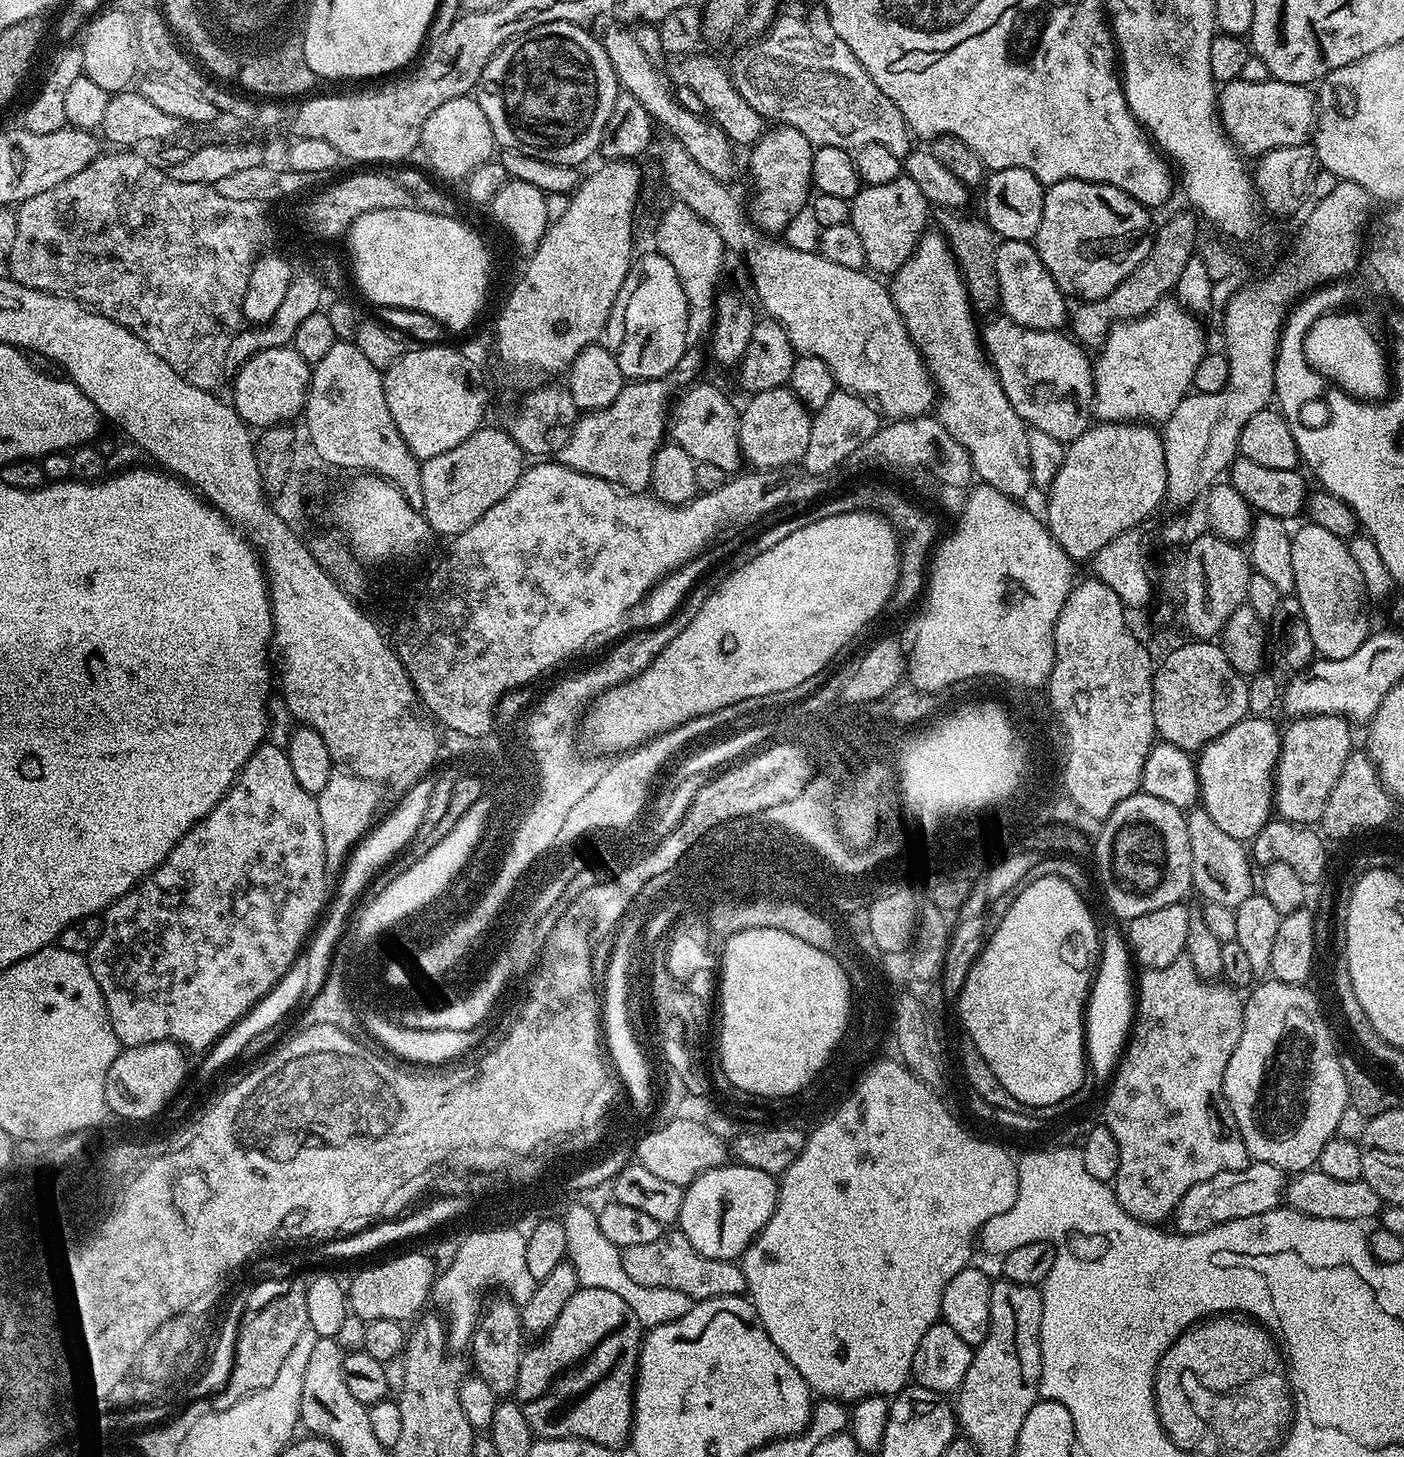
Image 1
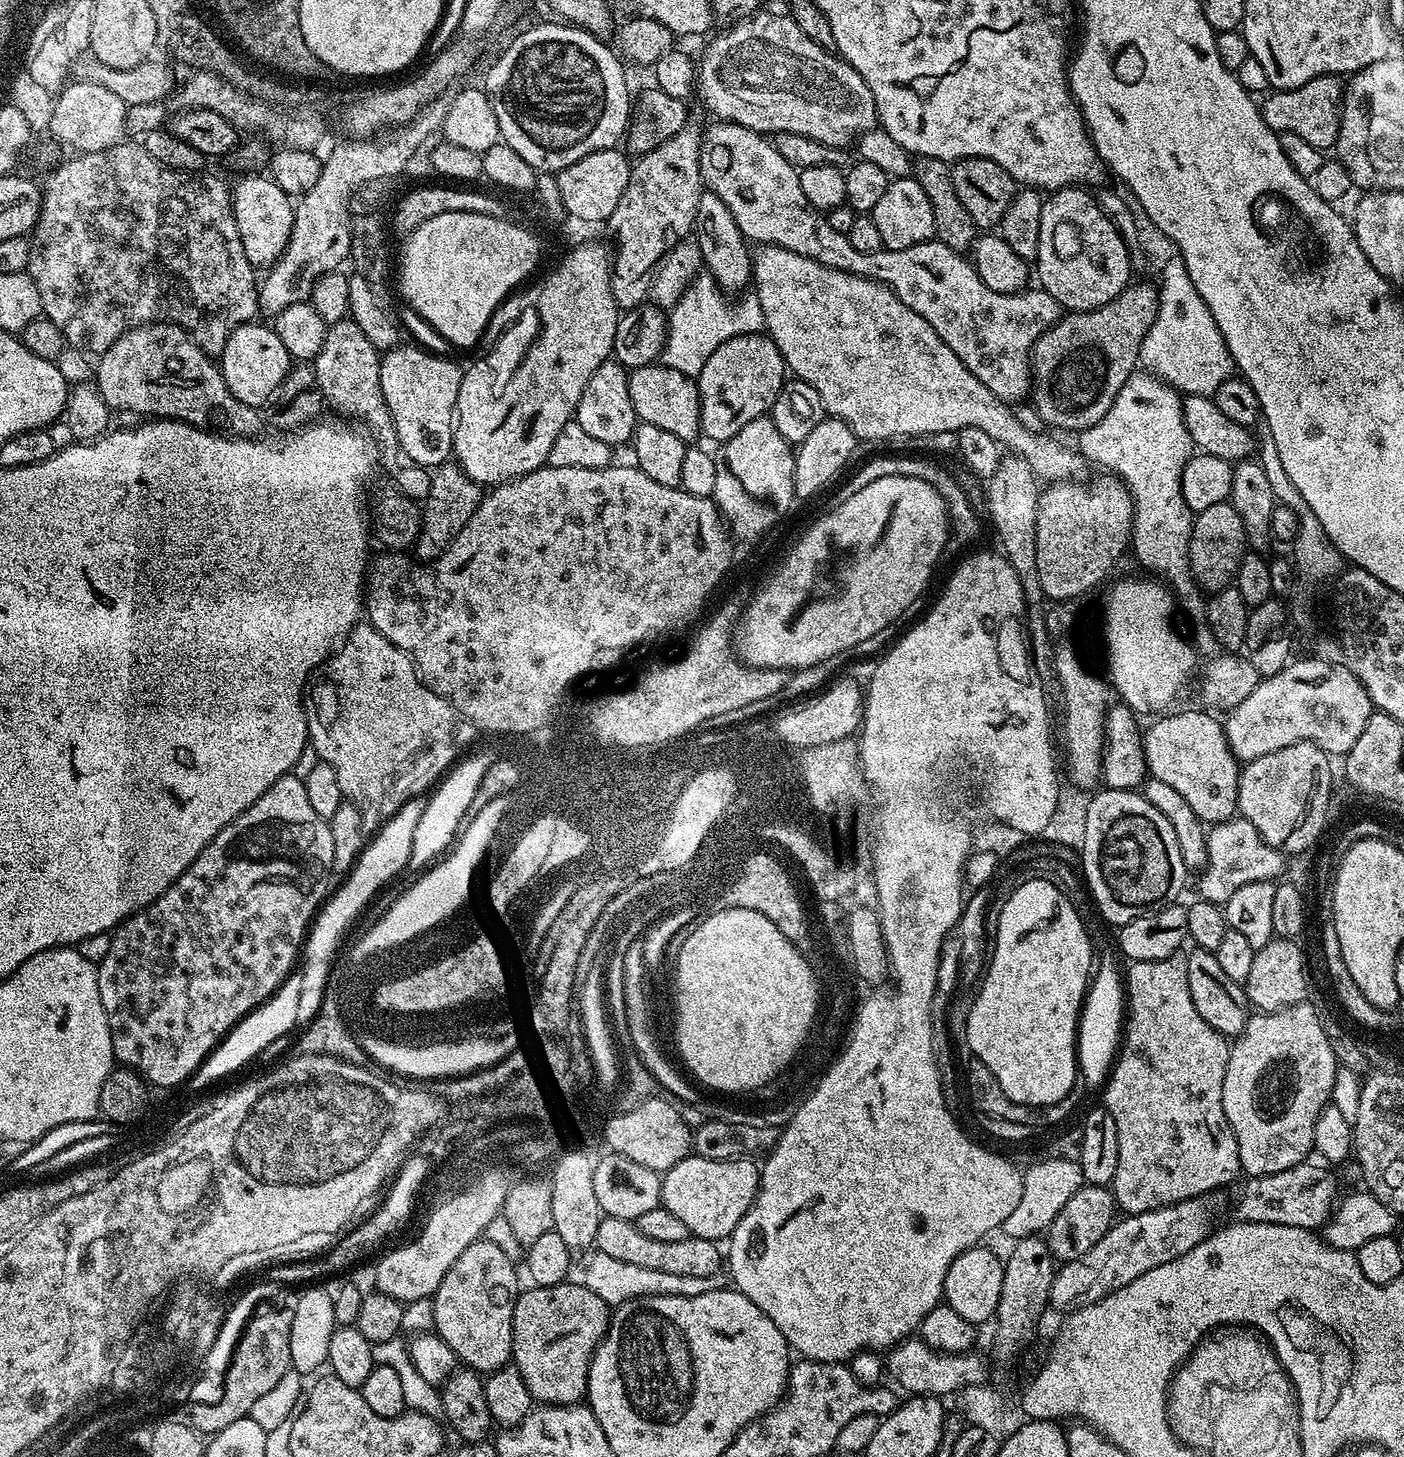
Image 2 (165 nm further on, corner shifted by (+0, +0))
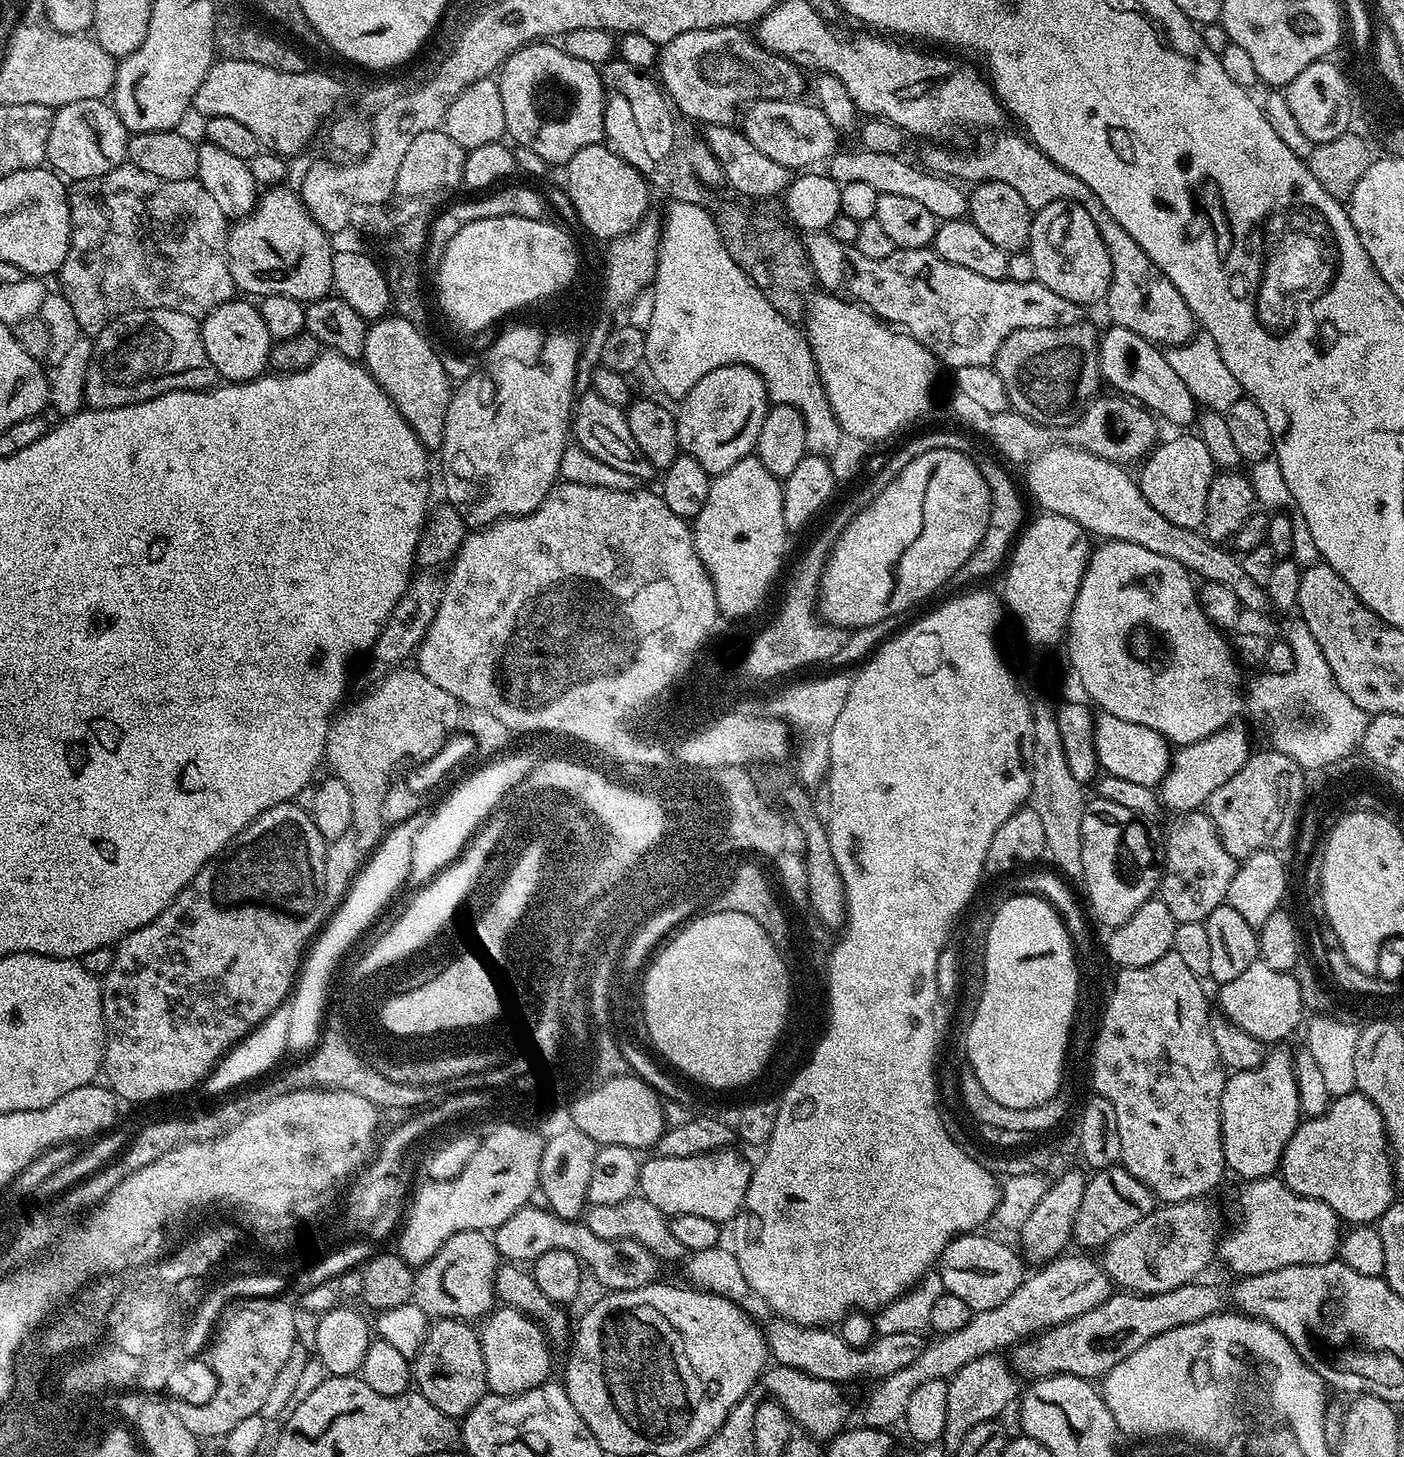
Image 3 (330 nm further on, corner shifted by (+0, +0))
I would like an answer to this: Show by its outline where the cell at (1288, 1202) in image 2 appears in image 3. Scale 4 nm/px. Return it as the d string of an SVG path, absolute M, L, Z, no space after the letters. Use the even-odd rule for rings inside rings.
M1207 1199L1183 1200L1177 1204L1161 1203L1153 1208L1142 1222L1134 1222L1130 1230L1118 1234L1102 1249L1102 1267L1104 1273L1117 1289L1153 1296L1170 1290L1178 1290L1178 1286L1193 1283L1204 1272L1204 1267L1217 1255L1218 1245L1222 1239L1220 1228L1220 1212Z

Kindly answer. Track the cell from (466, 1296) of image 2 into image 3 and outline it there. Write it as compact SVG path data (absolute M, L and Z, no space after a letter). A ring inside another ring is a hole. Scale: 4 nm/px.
M483 1230L451 1235L430 1262L419 1265L413 1275L412 1299L429 1318L453 1318L465 1322L481 1319L495 1305L496 1269L500 1255L493 1239Z

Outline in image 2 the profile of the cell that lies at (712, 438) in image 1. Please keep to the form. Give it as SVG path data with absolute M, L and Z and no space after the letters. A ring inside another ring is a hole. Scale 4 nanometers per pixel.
M663 362L647 364L641 368L633 368L628 374L630 386L630 402L634 402L634 414L641 424L659 426L670 434L682 438L685 442L696 442L701 439L700 431L700 391L695 379L686 374L678 374L678 370L670 370Z

